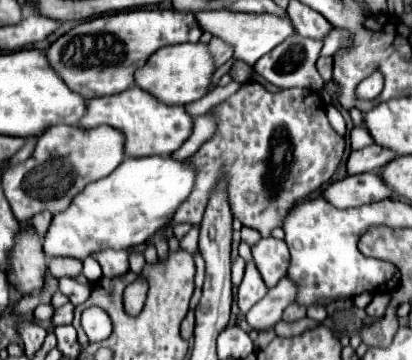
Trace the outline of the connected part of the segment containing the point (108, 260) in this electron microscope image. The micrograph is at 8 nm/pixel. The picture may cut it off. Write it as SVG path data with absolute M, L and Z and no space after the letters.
M122 248L122 250L98 250L92 254L92 258L100 264L104 278L116 278L128 272L128 260L130 260L130 248Z

